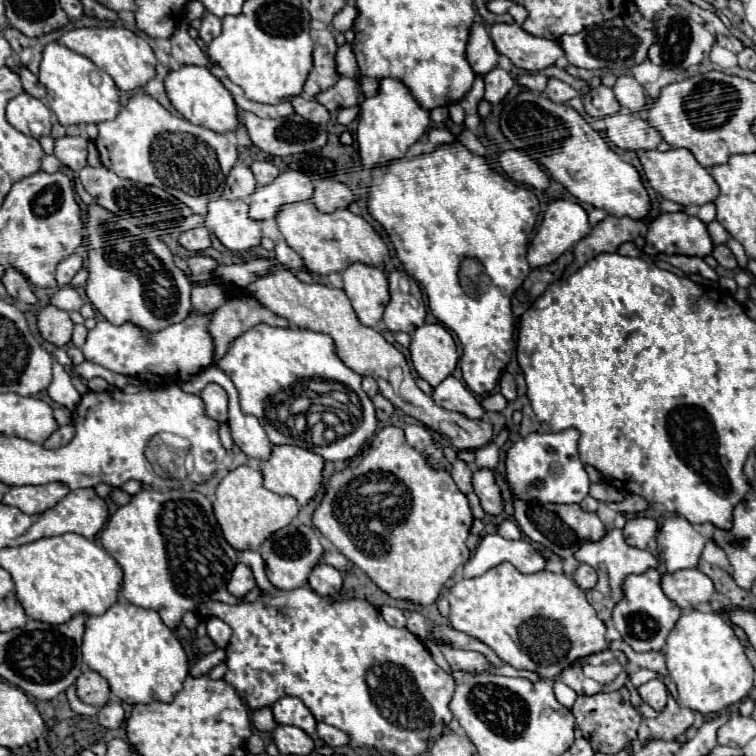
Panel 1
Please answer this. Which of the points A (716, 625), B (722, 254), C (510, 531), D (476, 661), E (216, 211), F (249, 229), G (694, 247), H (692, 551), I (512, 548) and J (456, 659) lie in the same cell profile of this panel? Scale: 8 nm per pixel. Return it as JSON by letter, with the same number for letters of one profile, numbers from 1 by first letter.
{"A":1,"B":2,"C":3,"D":4,"E":5,"F":5,"G":6,"H":7,"I":8,"J":4}

